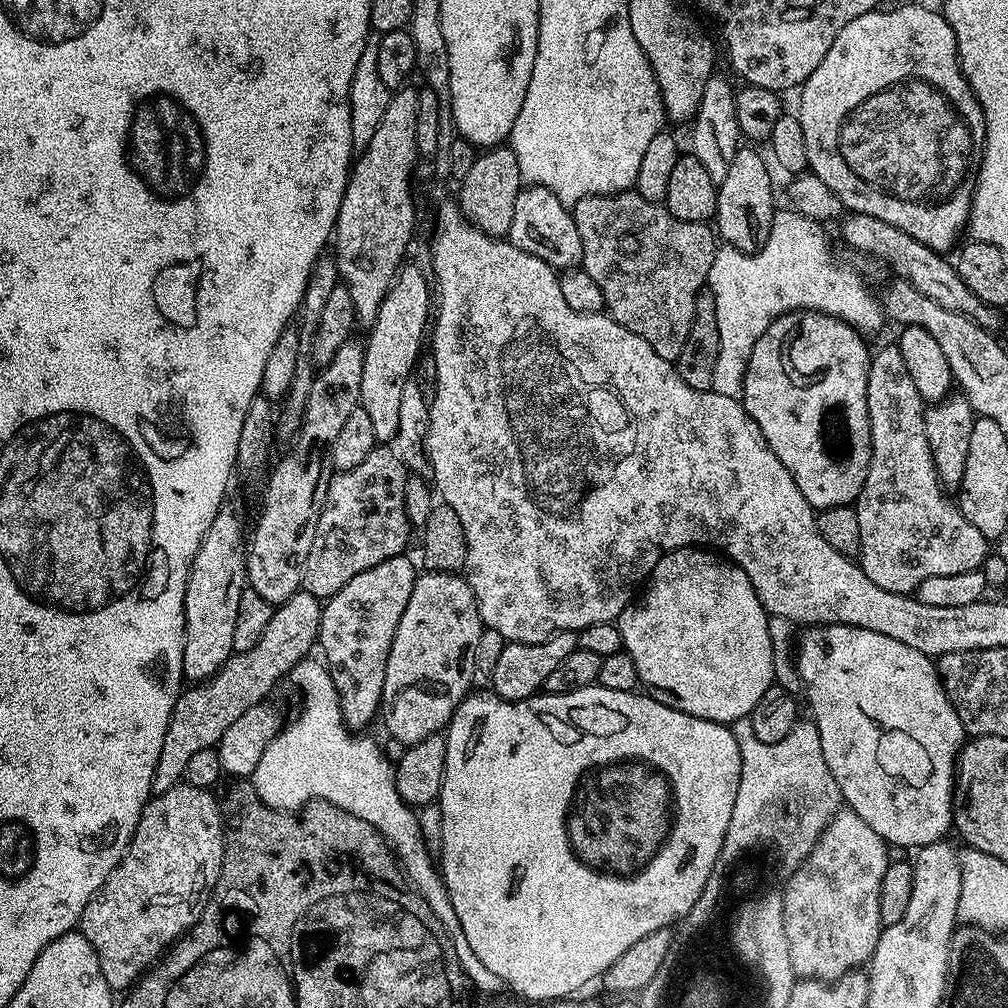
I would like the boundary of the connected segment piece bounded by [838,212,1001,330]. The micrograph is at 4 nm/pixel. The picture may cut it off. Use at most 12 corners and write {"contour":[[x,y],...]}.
{"contour":[[848,212],[840,236],[938,306],[996,330],[955,267],[906,230]]}

